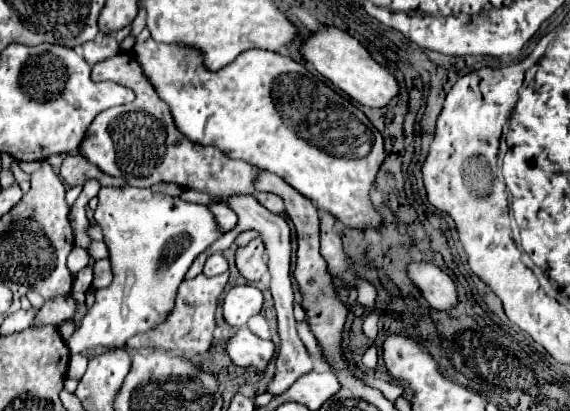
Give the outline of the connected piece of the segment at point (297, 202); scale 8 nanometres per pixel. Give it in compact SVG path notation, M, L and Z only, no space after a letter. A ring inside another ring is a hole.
M260 171L258 179L256 179L256 191L270 191L276 193L278 197L282 197L282 201L286 203L286 213L294 223L294 229L298 233L298 257L296 257L296 269L294 269L294 279L298 281L300 293L302 293L302 307L306 311L310 329L322 349L324 361L328 363L330 371L336 373L338 377L354 377L348 369L348 365L342 361L340 357L340 343L342 343L342 329L346 323L346 307L342 305L342 301L336 295L336 287L332 283L332 275L328 271L328 265L324 261L324 257L318 251L318 209L312 205L310 199L306 199L304 195L300 195L294 187L290 187L284 179L276 177L274 173L268 171Z

